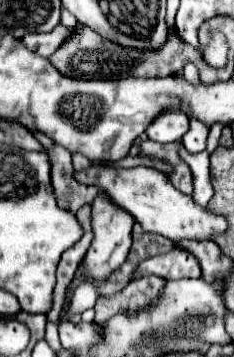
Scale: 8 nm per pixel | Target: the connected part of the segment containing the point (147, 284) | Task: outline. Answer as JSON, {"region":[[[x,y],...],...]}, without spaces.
{"region":[[[141,276],[129,282],[129,286],[119,292],[119,296],[105,298],[101,296],[95,304],[95,322],[105,324],[111,320],[115,314],[137,314],[143,308],[157,306],[161,294],[165,290],[165,280],[159,276]]]}

